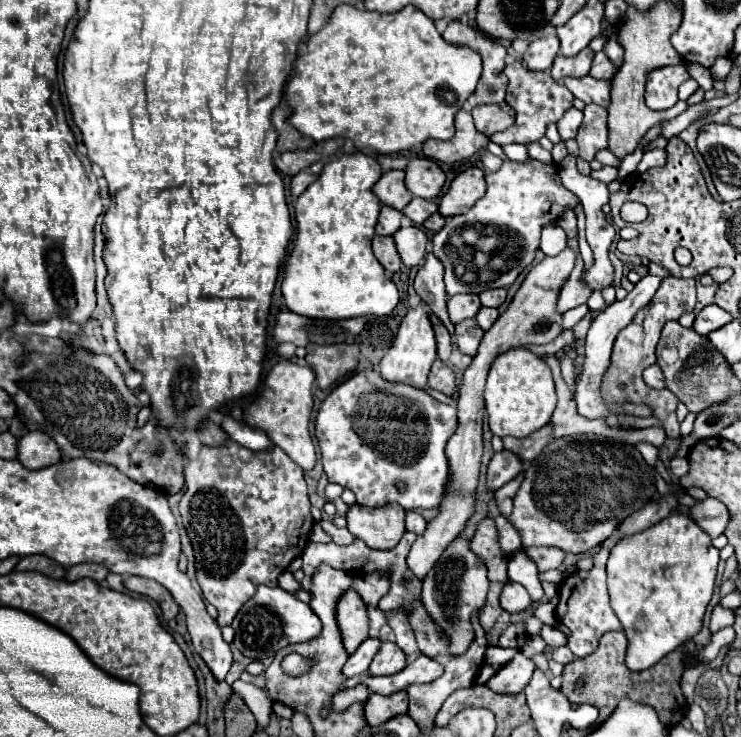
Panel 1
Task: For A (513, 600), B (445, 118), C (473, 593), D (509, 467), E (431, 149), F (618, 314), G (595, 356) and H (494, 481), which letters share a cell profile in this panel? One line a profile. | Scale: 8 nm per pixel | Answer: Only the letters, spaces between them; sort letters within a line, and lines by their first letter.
A
B
C
D H
E
F G

